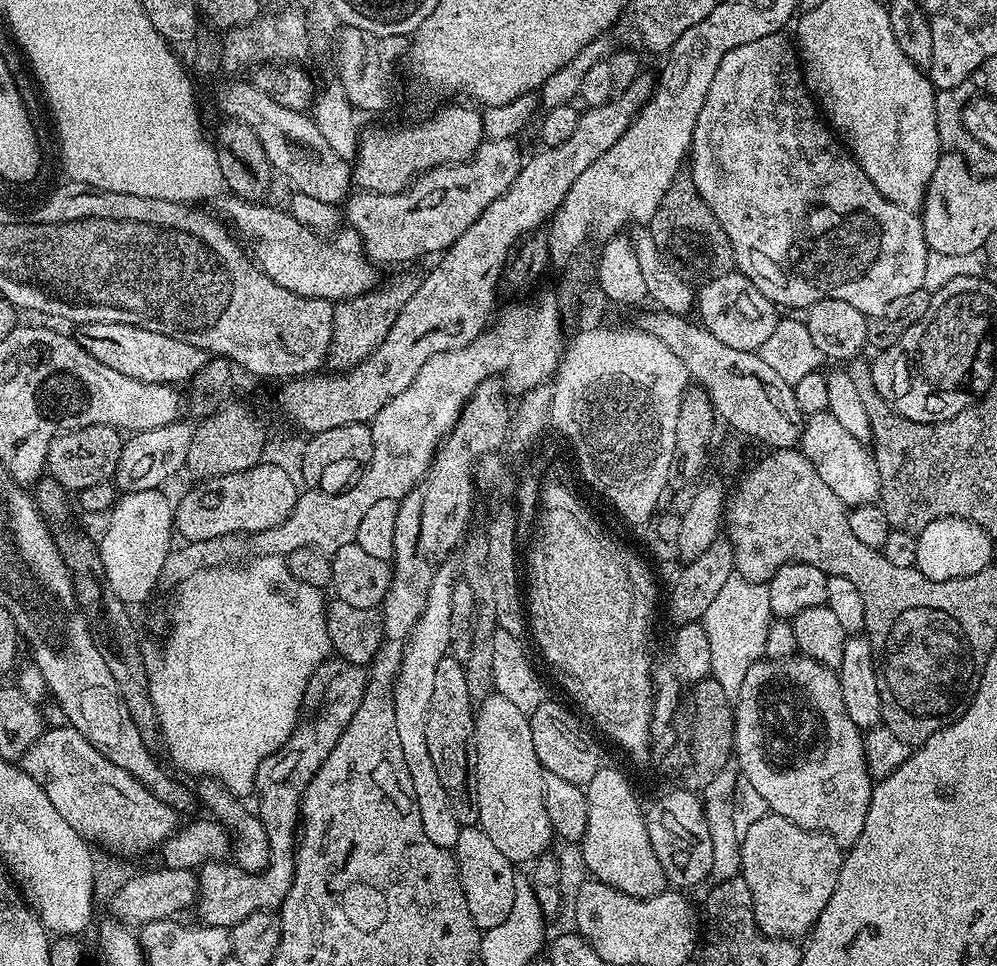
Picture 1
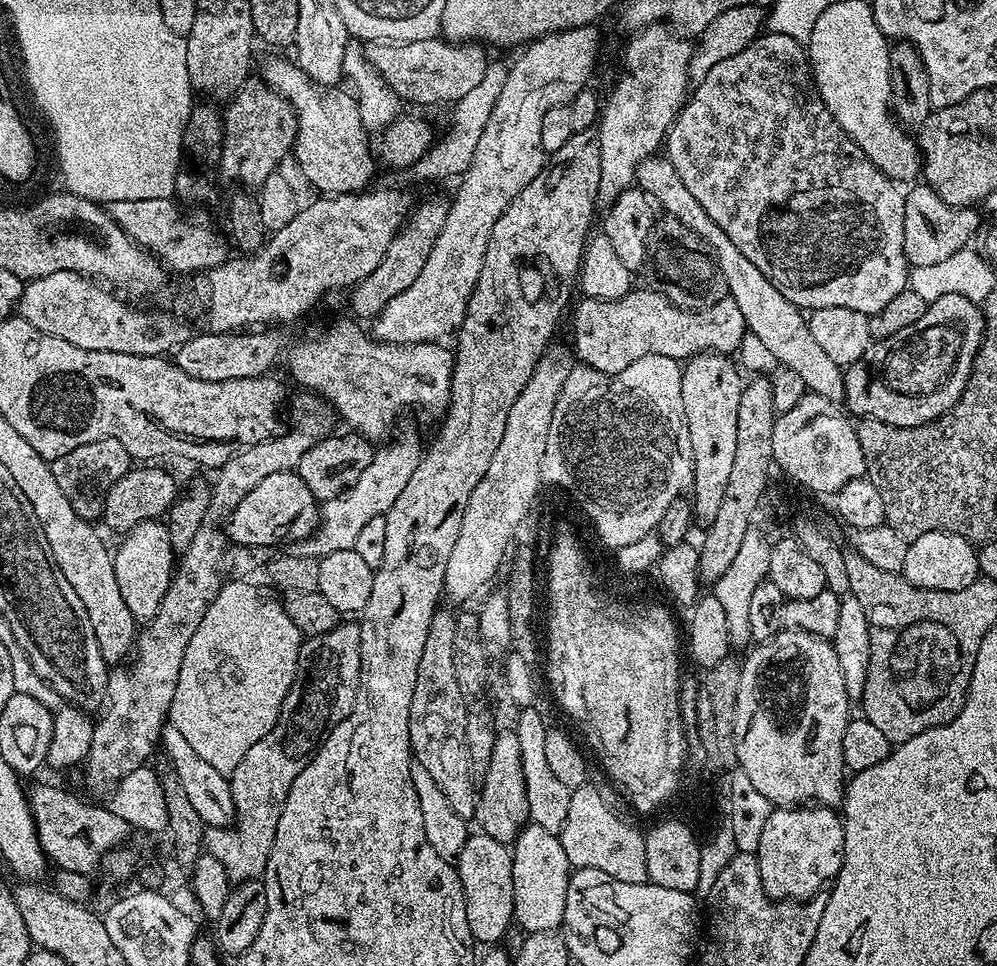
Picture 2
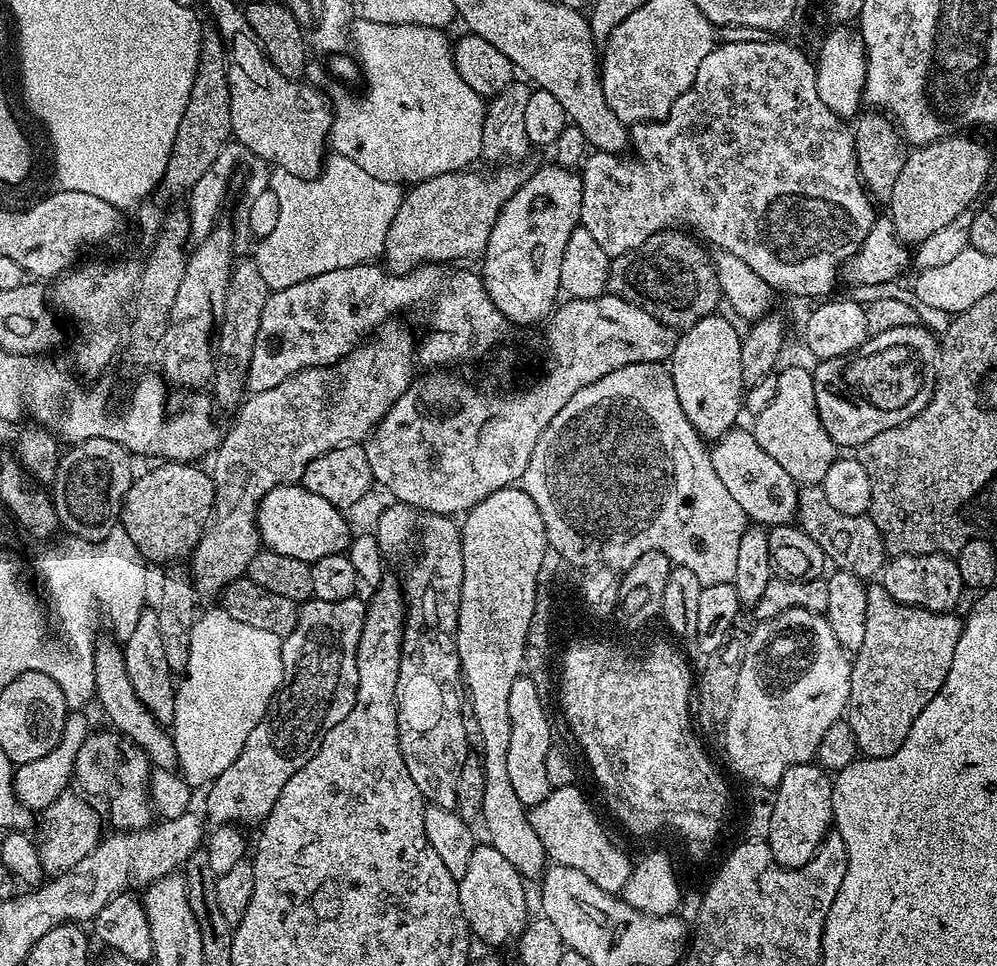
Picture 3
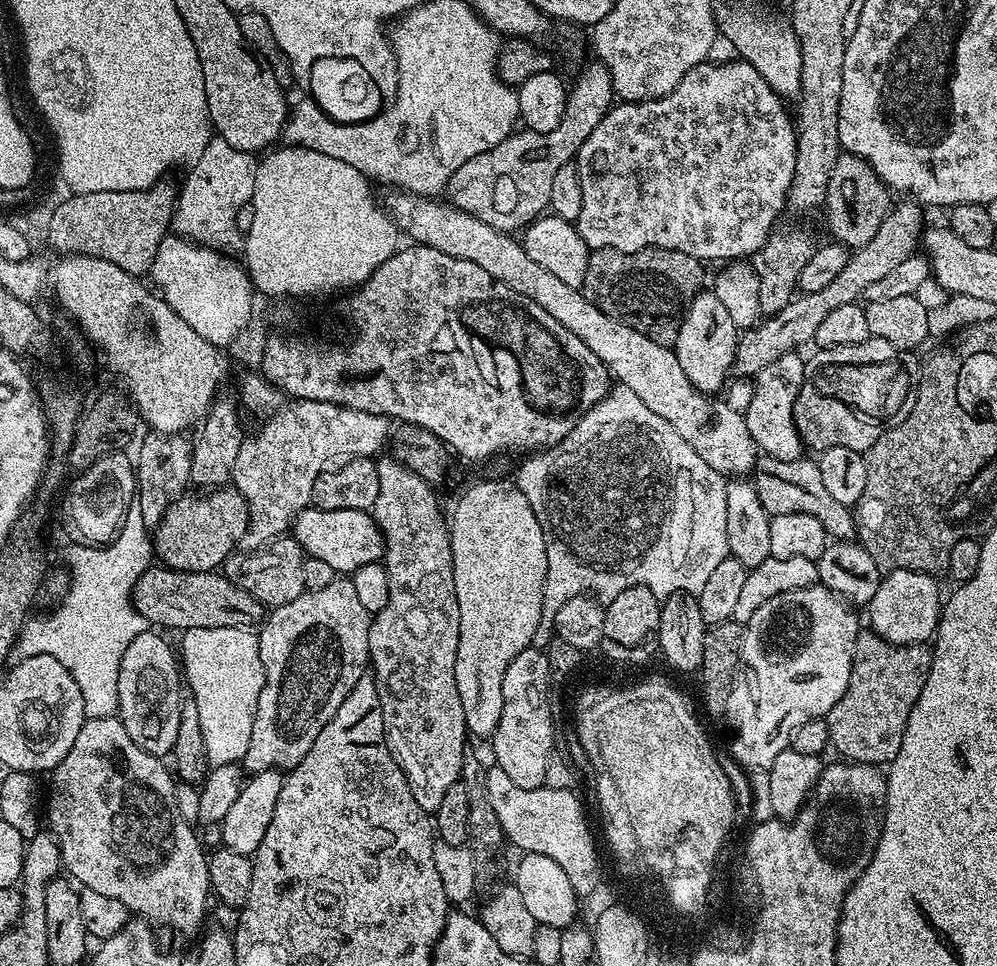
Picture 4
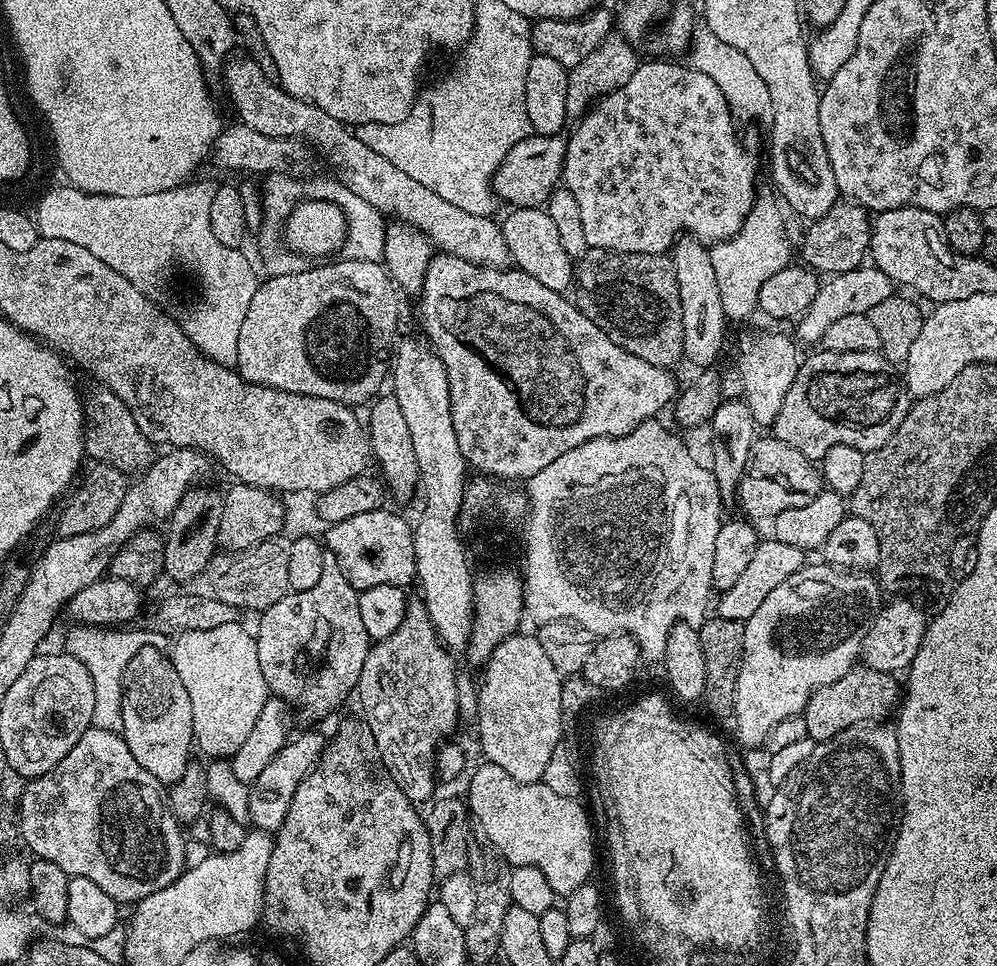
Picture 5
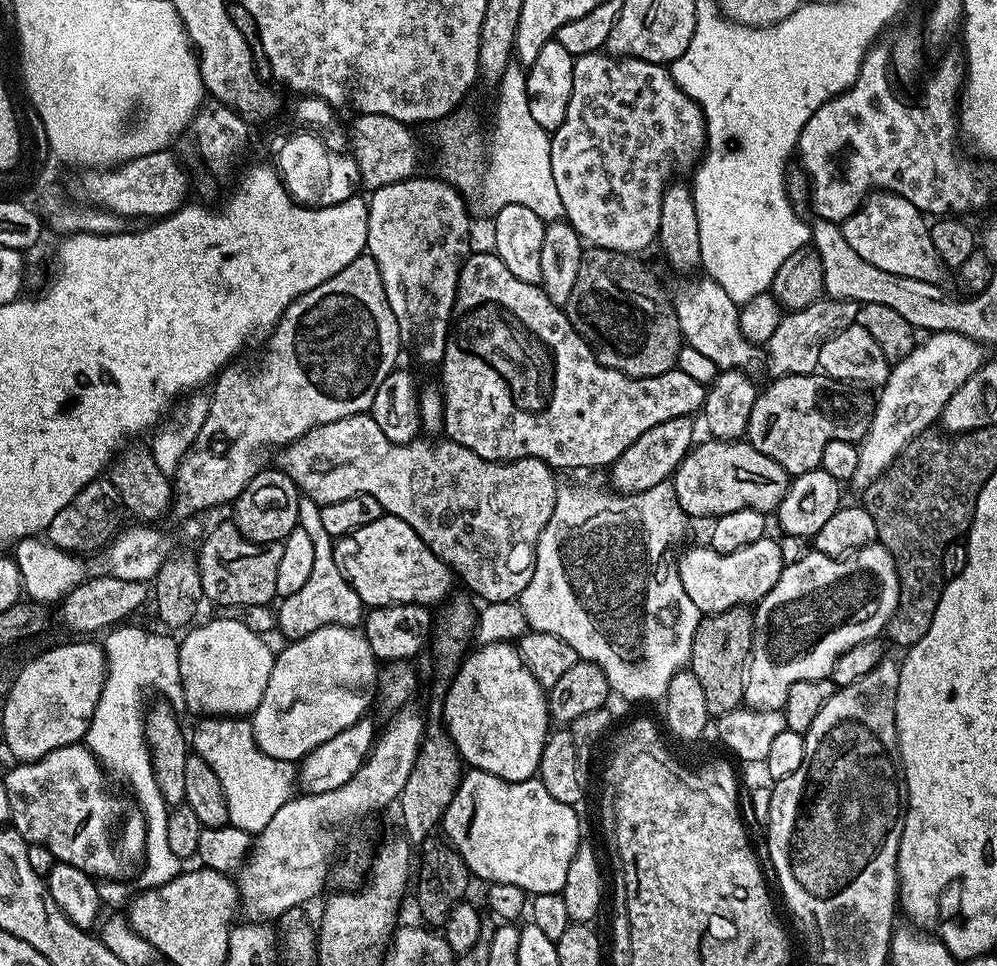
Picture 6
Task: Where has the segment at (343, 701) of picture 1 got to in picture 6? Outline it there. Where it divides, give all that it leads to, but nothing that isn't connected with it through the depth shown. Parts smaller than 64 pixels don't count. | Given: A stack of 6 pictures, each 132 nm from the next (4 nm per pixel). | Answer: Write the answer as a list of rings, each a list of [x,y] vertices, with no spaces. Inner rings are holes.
[[[307,498],[301,499],[298,518],[300,519],[299,528],[306,530],[306,534],[310,534],[310,539],[314,542],[314,570],[306,586],[302,586],[302,590],[283,597],[279,601],[276,613],[279,631],[281,633],[284,631],[288,638],[299,638],[327,624],[341,624],[347,628],[359,625],[365,615],[366,605],[358,598],[350,582],[342,578],[338,570],[338,562],[334,562],[332,549],[334,537],[326,534],[326,530],[322,527],[320,505]]]

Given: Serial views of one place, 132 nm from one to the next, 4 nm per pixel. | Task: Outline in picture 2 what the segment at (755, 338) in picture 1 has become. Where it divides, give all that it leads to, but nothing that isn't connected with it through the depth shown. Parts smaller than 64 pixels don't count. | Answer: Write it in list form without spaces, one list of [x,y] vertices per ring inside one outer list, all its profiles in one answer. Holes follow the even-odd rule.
[[[644,286],[641,292],[633,290],[617,300],[584,298],[581,301],[576,309],[571,309],[571,351],[583,367],[597,368],[608,376],[626,370],[630,362],[638,362],[638,358],[650,354],[662,354],[662,358],[674,358],[678,362],[687,362],[702,352],[732,354],[746,333],[742,310],[738,310],[738,304],[731,298],[714,302],[709,308],[693,310],[674,306],[660,292]]]

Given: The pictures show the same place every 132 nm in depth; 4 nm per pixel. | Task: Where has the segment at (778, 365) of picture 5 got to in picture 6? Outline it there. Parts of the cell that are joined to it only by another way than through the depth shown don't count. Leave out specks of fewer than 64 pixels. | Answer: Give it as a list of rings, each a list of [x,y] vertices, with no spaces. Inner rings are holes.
[[[709,278],[688,280],[678,285],[676,292],[674,288],[671,301],[676,308],[680,335],[687,347],[702,350],[702,354],[706,354],[706,358],[710,358],[710,362],[721,369],[751,369],[751,364],[756,360],[757,345],[740,329],[740,308],[718,282]]]

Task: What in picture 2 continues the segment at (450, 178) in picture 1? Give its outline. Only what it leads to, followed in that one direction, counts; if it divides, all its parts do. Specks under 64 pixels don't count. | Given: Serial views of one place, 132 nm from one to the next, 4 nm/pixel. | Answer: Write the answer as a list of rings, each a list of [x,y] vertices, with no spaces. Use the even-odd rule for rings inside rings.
[[[361,190],[358,192],[346,192],[343,194],[324,194],[320,200],[312,200],[308,205],[306,203],[294,214],[294,218],[290,218],[290,222],[286,222],[286,226],[282,226],[282,230],[271,233],[270,239],[265,243],[259,252],[255,253],[251,258],[240,258],[244,260],[235,260],[229,258],[220,264],[217,268],[212,268],[212,276],[208,276],[208,280],[204,280],[204,284],[208,284],[208,292],[212,292],[212,324],[216,324],[216,332],[231,332],[233,330],[244,330],[249,326],[272,326],[275,320],[296,320],[299,316],[310,311],[327,292],[332,292],[335,288],[351,289],[359,280],[364,280],[378,266],[378,262],[382,262],[382,258],[386,254],[386,250],[390,246],[390,242],[395,238],[397,232],[404,227],[410,215],[410,203],[400,192],[372,192],[373,190]]]

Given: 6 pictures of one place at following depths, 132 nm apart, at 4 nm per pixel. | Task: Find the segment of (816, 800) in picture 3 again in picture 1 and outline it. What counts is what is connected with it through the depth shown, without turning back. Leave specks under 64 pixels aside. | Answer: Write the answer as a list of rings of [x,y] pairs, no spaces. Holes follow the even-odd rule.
[[[775,814],[753,822],[744,840],[740,841],[740,875],[744,877],[746,886],[750,886],[750,894],[754,898],[754,918],[760,929],[766,935],[777,936],[780,940],[807,937],[822,910],[826,910],[830,894],[834,894],[843,861],[844,852],[836,845],[834,838],[825,832],[808,832],[802,826],[794,826],[794,822]]]

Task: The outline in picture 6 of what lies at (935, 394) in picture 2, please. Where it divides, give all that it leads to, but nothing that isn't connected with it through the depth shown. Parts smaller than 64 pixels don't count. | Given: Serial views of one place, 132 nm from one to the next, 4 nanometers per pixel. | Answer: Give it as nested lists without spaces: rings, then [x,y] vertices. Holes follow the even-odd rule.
[[[783,374],[775,377],[776,381],[768,389],[761,391],[754,402],[754,410],[750,410],[750,422],[746,433],[747,443],[754,446],[766,458],[774,458],[785,468],[789,477],[795,478],[810,470],[820,467],[822,450],[826,450],[826,442],[841,440],[842,442],[859,442],[864,439],[872,421],[873,401],[863,396],[863,391],[849,390],[841,381],[832,380],[823,374]]]

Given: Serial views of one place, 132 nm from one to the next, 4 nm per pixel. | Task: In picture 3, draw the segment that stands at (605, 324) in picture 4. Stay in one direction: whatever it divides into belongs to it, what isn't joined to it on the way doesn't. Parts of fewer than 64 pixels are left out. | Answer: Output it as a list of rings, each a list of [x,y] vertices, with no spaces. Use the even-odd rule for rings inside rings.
[[[743,426],[731,428],[726,435],[720,437],[711,445],[710,455],[714,474],[726,486],[727,492],[742,506],[749,521],[760,526],[775,526],[777,524],[791,524],[797,519],[796,507],[800,501],[800,493],[795,480],[758,446],[755,435]]]

